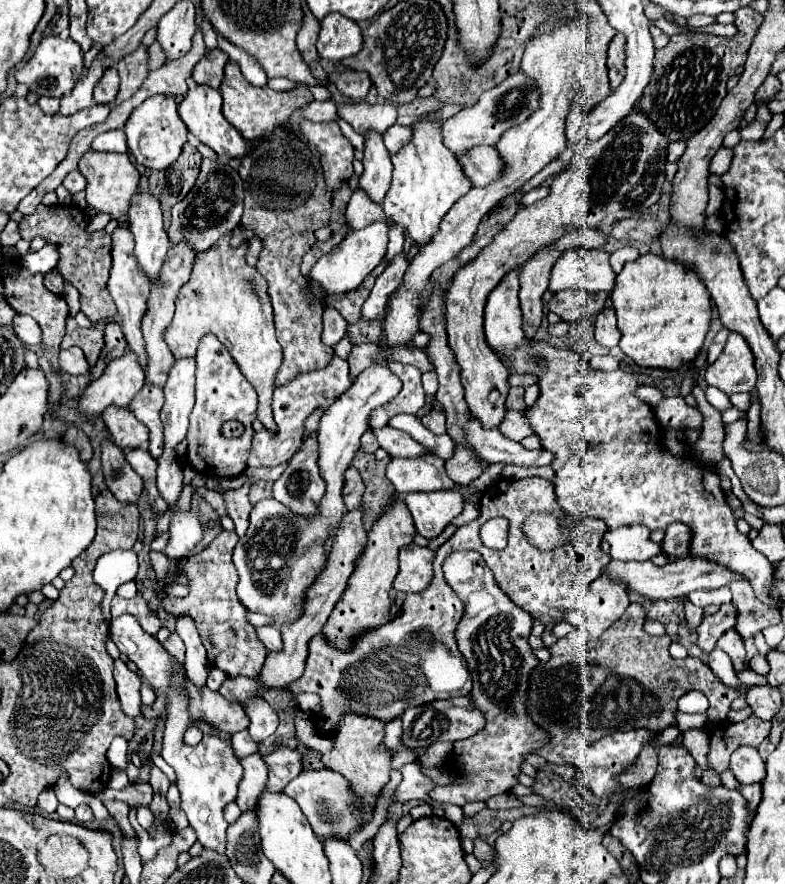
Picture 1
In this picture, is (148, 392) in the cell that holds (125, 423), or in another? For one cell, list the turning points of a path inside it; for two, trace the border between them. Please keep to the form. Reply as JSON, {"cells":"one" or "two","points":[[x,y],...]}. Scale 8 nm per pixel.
{"cells":"two","points":[[127,407],[130,411],[132,411],[134,417],[136,419],[139,419],[140,423],[144,423],[144,425],[149,429],[149,442],[146,448]]}

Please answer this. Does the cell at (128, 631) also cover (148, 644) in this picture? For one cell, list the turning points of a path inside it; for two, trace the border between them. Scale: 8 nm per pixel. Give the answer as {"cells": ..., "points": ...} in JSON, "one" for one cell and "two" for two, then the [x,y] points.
{"cells":"one","points":[[138,638]]}

